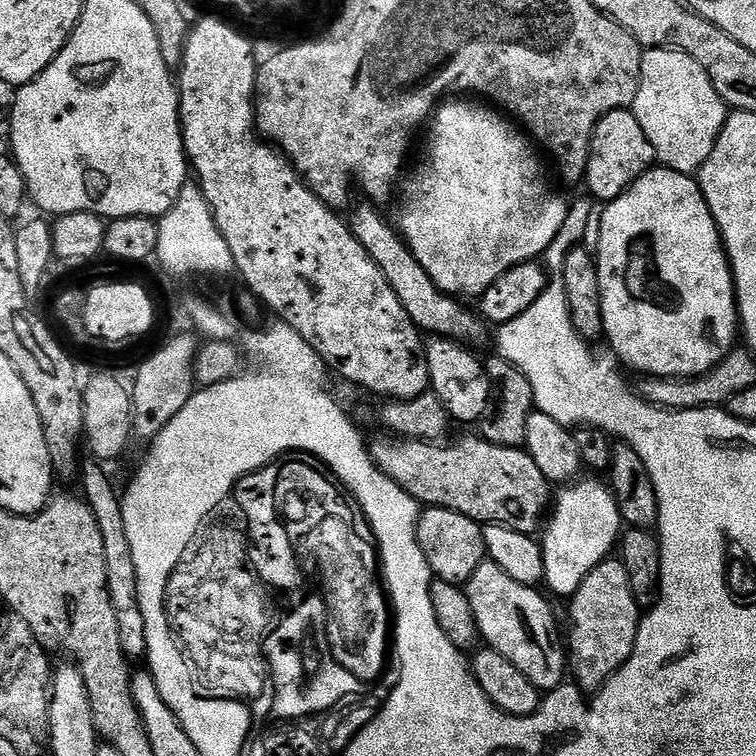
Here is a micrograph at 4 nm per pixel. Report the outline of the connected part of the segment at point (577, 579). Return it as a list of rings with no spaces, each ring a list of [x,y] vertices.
[[[581,479],[565,487],[561,491],[565,492],[557,500],[555,497],[550,508],[550,519],[542,532],[544,584],[554,595],[564,598],[573,596],[582,586],[586,574],[613,555],[622,536],[620,505],[612,496],[611,487],[605,481],[604,484],[600,481],[603,479],[588,479],[592,480]]]

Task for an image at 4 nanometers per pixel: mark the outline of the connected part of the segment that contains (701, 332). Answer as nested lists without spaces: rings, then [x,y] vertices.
[[[663,166],[653,167],[641,180],[636,181],[628,191],[621,194],[617,200],[611,201],[604,213],[599,213],[600,241],[594,247],[594,259],[598,270],[600,283],[600,297],[602,298],[602,322],[604,323],[604,336],[612,343],[616,356],[624,364],[644,372],[648,378],[671,378],[683,380],[705,376],[719,364],[723,364],[728,353],[738,344],[738,317],[736,315],[736,287],[732,281],[732,267],[728,265],[728,256],[724,252],[724,244],[720,241],[720,231],[706,206],[699,183],[691,175],[675,172]]]

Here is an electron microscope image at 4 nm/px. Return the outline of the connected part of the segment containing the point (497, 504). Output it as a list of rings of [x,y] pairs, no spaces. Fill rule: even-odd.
[[[464,436],[453,444],[445,443],[443,446],[423,440],[388,439],[392,440],[380,440],[376,445],[374,443],[371,445],[372,461],[382,475],[388,476],[406,494],[414,497],[417,504],[466,514],[466,518],[477,520],[481,526],[500,524],[515,532],[529,534],[541,531],[542,521],[550,504],[550,496],[548,500],[550,481],[544,477],[542,470],[538,470],[534,458],[528,455],[527,451],[521,448],[502,448],[497,444],[491,444],[487,438],[480,437],[479,440],[476,436]]]

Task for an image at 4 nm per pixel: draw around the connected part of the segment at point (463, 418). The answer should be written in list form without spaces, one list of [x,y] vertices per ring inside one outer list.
[[[429,339],[426,344],[428,382],[431,395],[436,396],[438,402],[442,402],[442,406],[455,423],[457,420],[460,424],[476,424],[489,415],[494,404],[494,393],[485,361],[483,359],[480,361],[463,348],[465,348],[463,345],[452,340]]]

